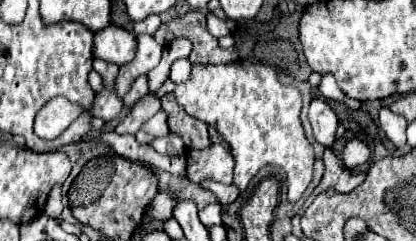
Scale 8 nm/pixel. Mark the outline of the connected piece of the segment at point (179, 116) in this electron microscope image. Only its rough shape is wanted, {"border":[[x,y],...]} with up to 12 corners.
{"border":[[173,93],[163,97],[169,129],[187,149],[211,143],[207,125],[189,117]]}

